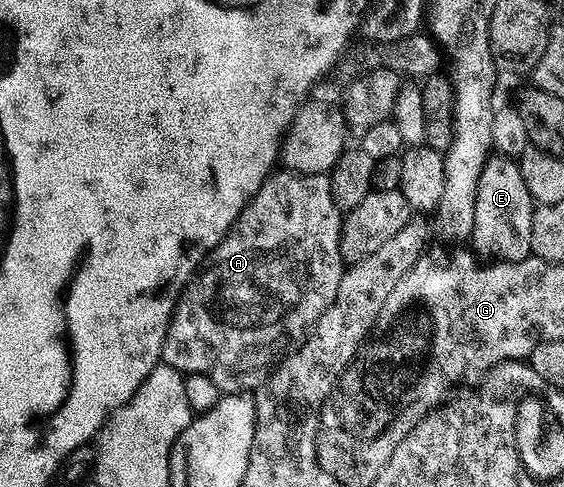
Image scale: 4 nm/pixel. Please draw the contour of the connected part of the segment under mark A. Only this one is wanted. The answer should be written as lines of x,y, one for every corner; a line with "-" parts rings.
275,171
263,182
251,197
247,198
247,205
240,211
231,230
217,243
215,249
207,254
202,265
191,274
182,293
175,298
175,310
171,315
171,322
167,327
167,334
163,340
162,364
179,370
180,373
201,373
208,376
219,389
220,394
246,393
254,391
263,384
267,374
275,368
277,362
288,351
300,346
308,340
311,328
321,319
321,315
333,303
337,295
337,287
343,278
345,268
341,259
339,246
339,226
341,224
341,210
335,205
331,194
330,176
322,173
298,174
290,171

